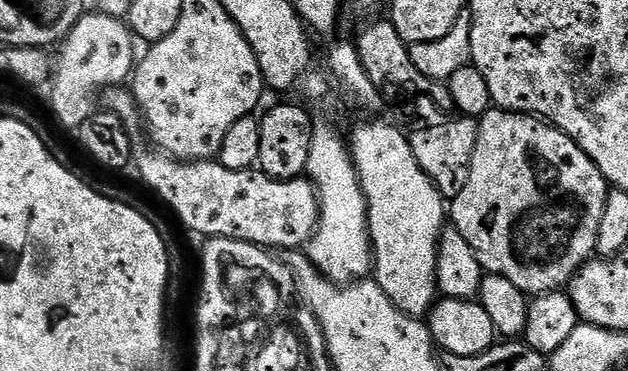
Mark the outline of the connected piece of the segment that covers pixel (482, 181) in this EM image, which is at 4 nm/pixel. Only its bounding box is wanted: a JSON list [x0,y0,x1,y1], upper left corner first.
[450,108,610,295]

